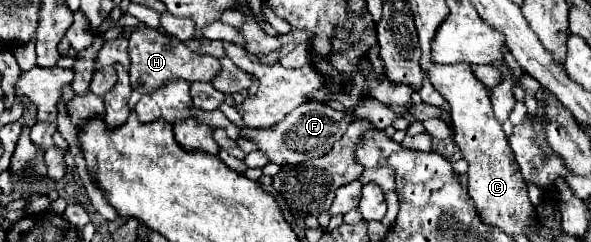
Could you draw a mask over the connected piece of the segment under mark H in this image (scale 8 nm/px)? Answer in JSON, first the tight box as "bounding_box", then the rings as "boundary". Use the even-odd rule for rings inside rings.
{"bounding_box":[130,25,220,93],"boundary":[[[140,25],[132,31],[130,35],[130,85],[134,91],[138,93],[150,93],[156,91],[158,87],[164,87],[166,83],[174,81],[174,79],[184,79],[188,83],[212,83],[214,75],[218,75],[220,69],[220,61],[208,55],[196,55],[192,53],[182,41],[162,35],[156,29],[150,29],[146,25]]]}

